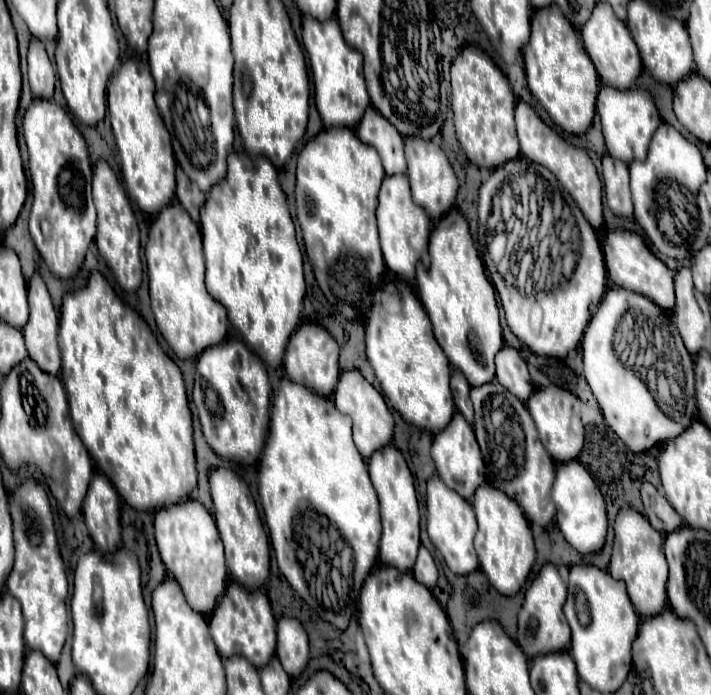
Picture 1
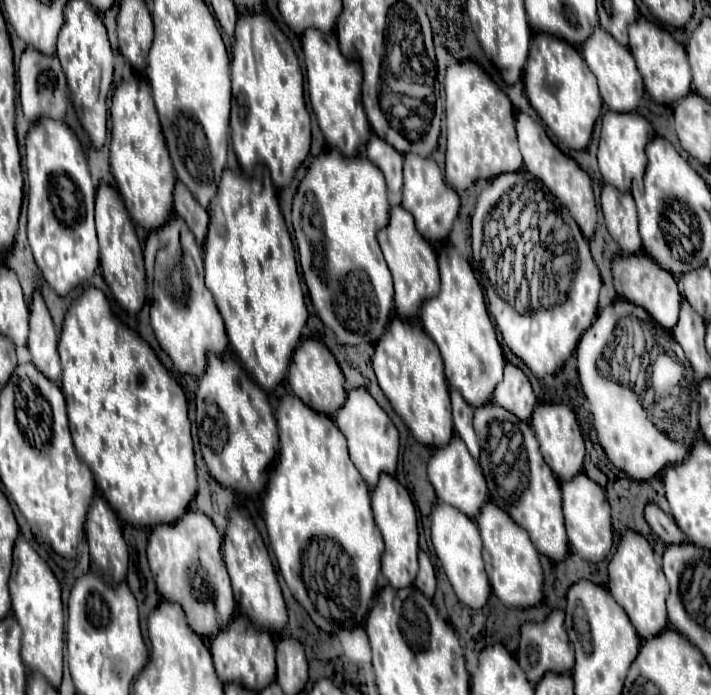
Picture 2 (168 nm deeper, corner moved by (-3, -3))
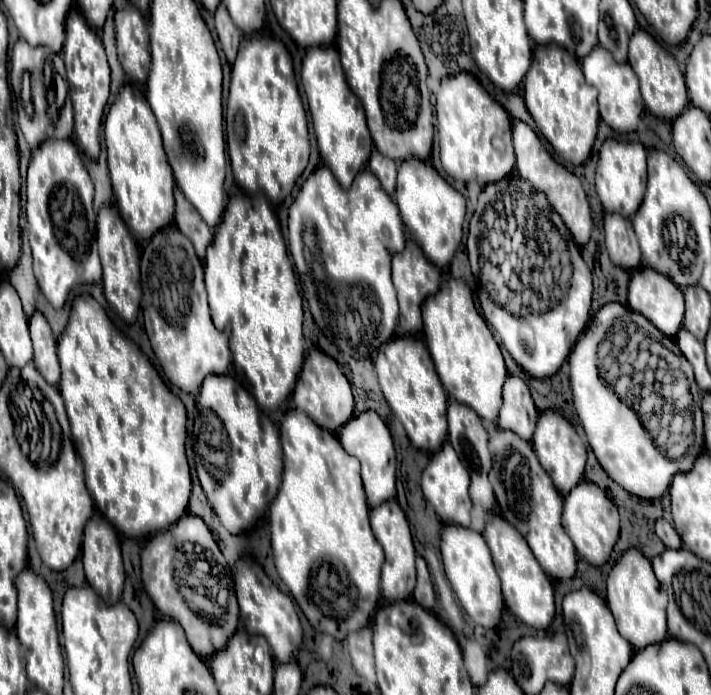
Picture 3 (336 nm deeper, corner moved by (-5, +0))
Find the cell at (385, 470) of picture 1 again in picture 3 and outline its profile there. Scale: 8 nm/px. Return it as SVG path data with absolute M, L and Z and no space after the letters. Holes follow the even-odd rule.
M397 500L385 502L385 506L377 506L377 510L371 510L371 528L373 528L375 540L383 546L383 552L385 552L385 562L381 570L383 598L387 602L409 598L415 588L415 548L413 548L413 538L411 538L407 518L401 506L397 504Z

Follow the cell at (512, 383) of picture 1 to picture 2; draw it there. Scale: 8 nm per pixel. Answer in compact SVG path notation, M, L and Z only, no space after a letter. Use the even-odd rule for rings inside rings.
M511 363L505 365L505 377L495 387L493 401L497 405L503 405L505 409L511 409L511 413L515 413L523 421L529 421L533 407L537 405L537 397L531 389L527 375Z

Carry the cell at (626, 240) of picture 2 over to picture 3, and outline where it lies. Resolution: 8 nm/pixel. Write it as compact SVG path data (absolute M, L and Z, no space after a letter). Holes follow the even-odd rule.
M621 214L605 216L605 244L615 266L623 270L637 270L641 266L637 236L633 234L633 224L629 218L621 218Z

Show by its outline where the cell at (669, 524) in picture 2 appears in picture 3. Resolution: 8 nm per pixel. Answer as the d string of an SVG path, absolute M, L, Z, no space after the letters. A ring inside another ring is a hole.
M657 520L657 524L655 524L655 532L657 532L657 536L661 538L661 542L667 546L667 548L671 548L671 550L679 550L681 548L681 538L679 538L679 534L675 532L675 528L669 524L669 522L665 522L665 520Z

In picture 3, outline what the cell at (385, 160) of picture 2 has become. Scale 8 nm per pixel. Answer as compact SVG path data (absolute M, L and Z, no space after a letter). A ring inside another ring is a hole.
M373 150L369 158L369 170L377 176L383 190L393 196L395 190L395 178L397 178L397 164L391 158L385 158L379 150Z

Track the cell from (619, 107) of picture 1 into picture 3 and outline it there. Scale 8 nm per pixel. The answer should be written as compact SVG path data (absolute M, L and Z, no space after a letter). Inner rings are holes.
M607 140L601 146L599 164L595 172L595 190L607 214L617 212L625 218L633 218L637 214L643 202L643 194L645 194L645 170L647 170L645 158L647 158L647 150L639 142L627 144L619 140Z

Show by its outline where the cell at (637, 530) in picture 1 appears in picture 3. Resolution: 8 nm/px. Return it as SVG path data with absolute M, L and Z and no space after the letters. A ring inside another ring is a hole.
M637 548L627 550L607 576L607 606L615 618L619 634L633 646L635 652L651 644L661 644L667 638L667 594L657 578L653 578L651 562Z

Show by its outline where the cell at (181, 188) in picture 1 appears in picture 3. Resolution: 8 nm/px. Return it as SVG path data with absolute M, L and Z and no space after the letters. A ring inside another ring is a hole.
M175 190L175 200L177 200L175 224L181 230L181 234L191 240L191 244L193 244L199 260L203 260L205 258L205 250L207 250L209 242L213 240L211 228L205 226L205 222L201 222L199 214L193 210L193 206L189 206L189 202L181 194L181 190Z

